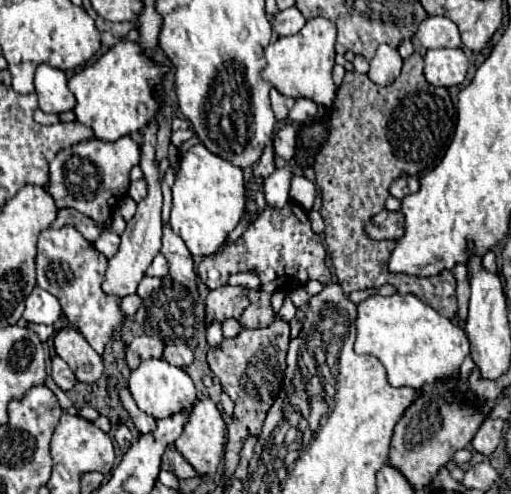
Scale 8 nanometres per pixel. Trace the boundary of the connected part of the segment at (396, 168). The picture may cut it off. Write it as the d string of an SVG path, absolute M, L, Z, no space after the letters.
M414 52L408 60L404 60L402 74L390 86L376 86L366 74L346 72L342 86L336 92L336 100L330 112L330 134L322 150L316 154L314 170L316 170L316 186L322 196L320 214L324 218L324 242L330 250L332 264L338 276L338 284L344 294L366 288L380 288L384 284L392 284L398 294L414 294L436 312L446 318L454 318L458 312L456 306L456 280L450 270L442 270L436 276L408 276L408 274L392 274L388 270L388 258L396 246L394 240L372 240L366 234L366 224L372 216L376 216L386 198L390 196L390 186L400 176L420 176L430 166L438 166L446 148L450 144L450 134L454 128L454 106L446 88L436 88L424 78L424 58L420 52Z

